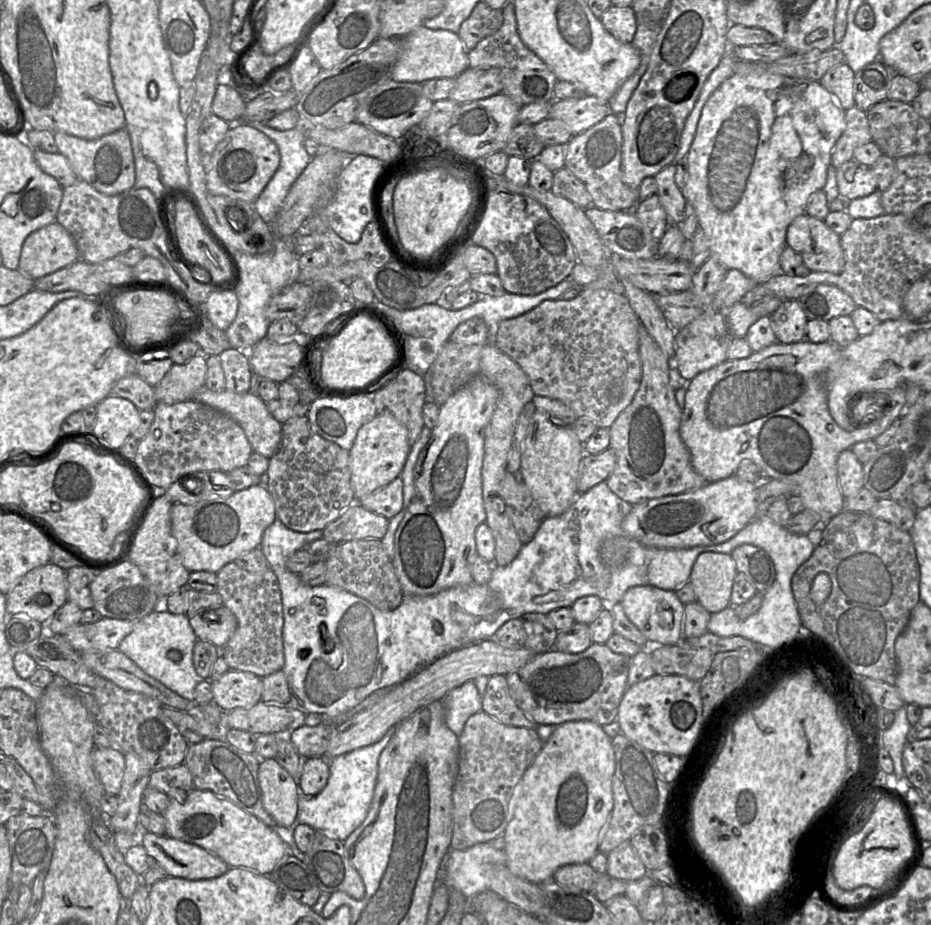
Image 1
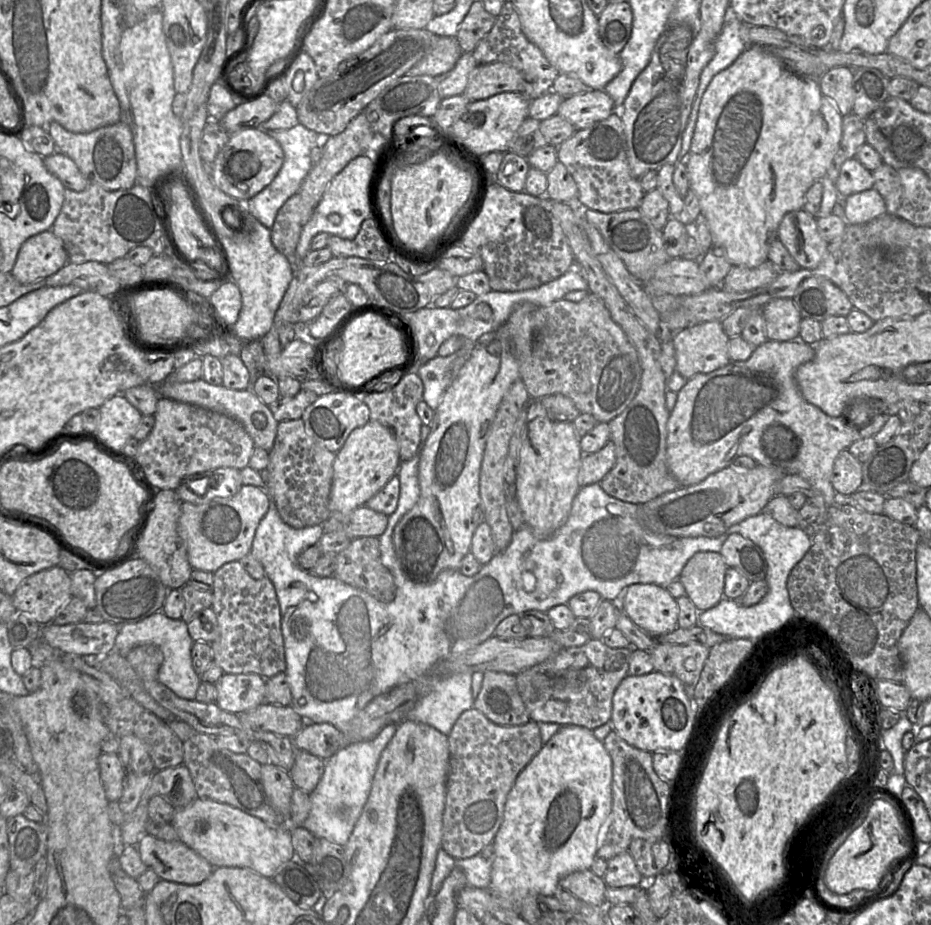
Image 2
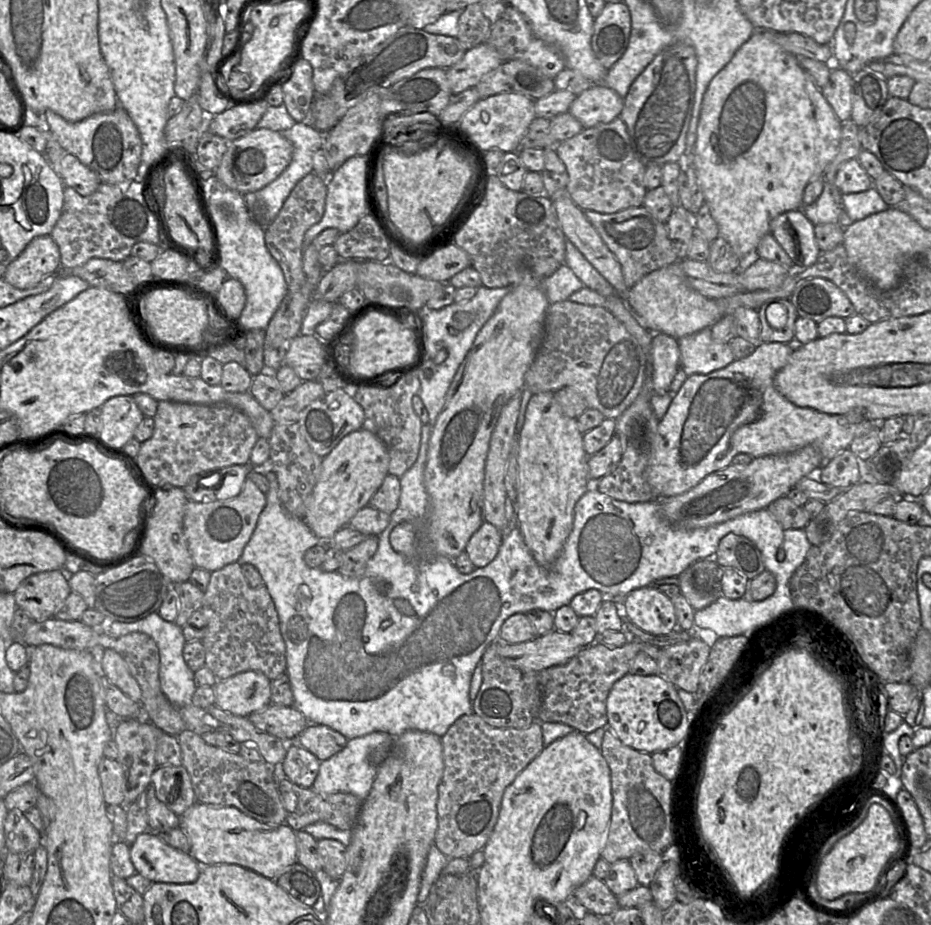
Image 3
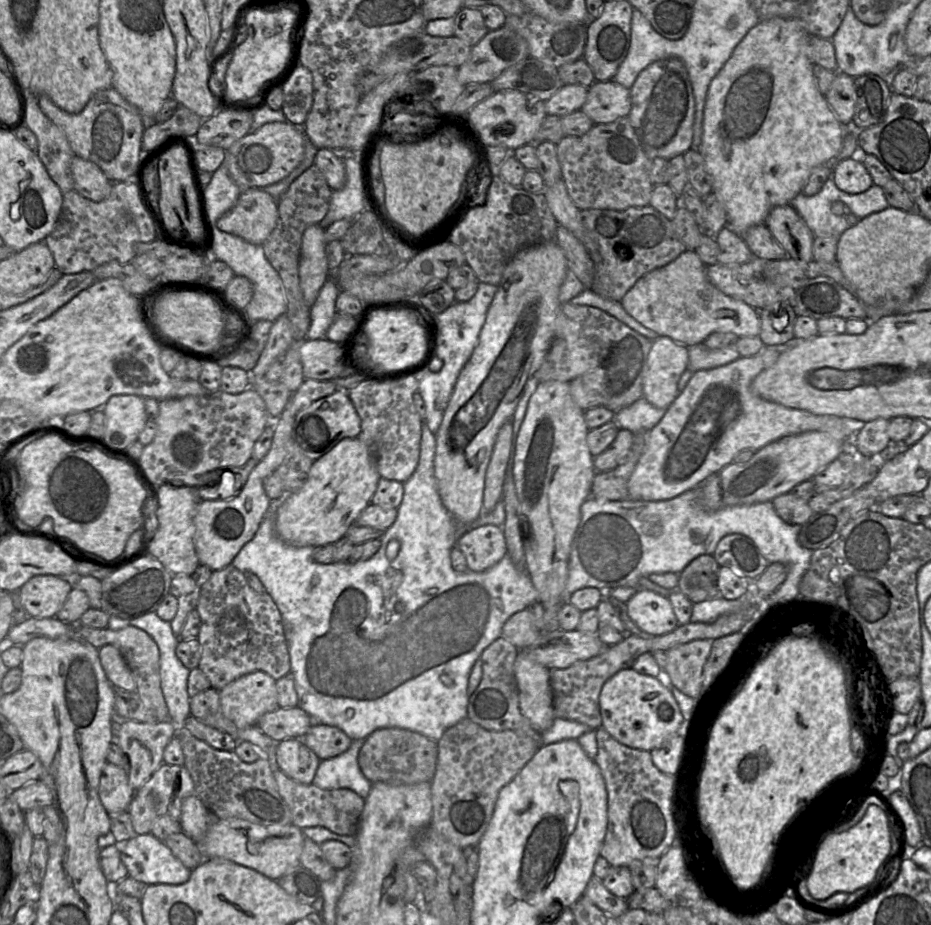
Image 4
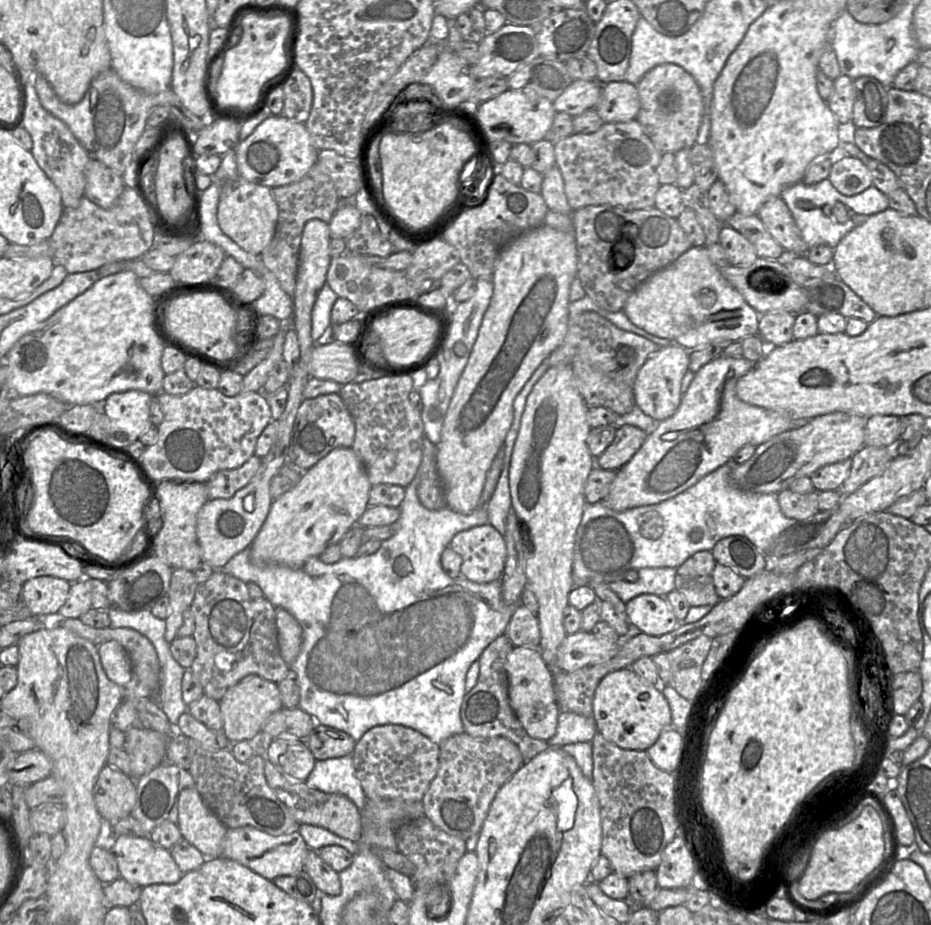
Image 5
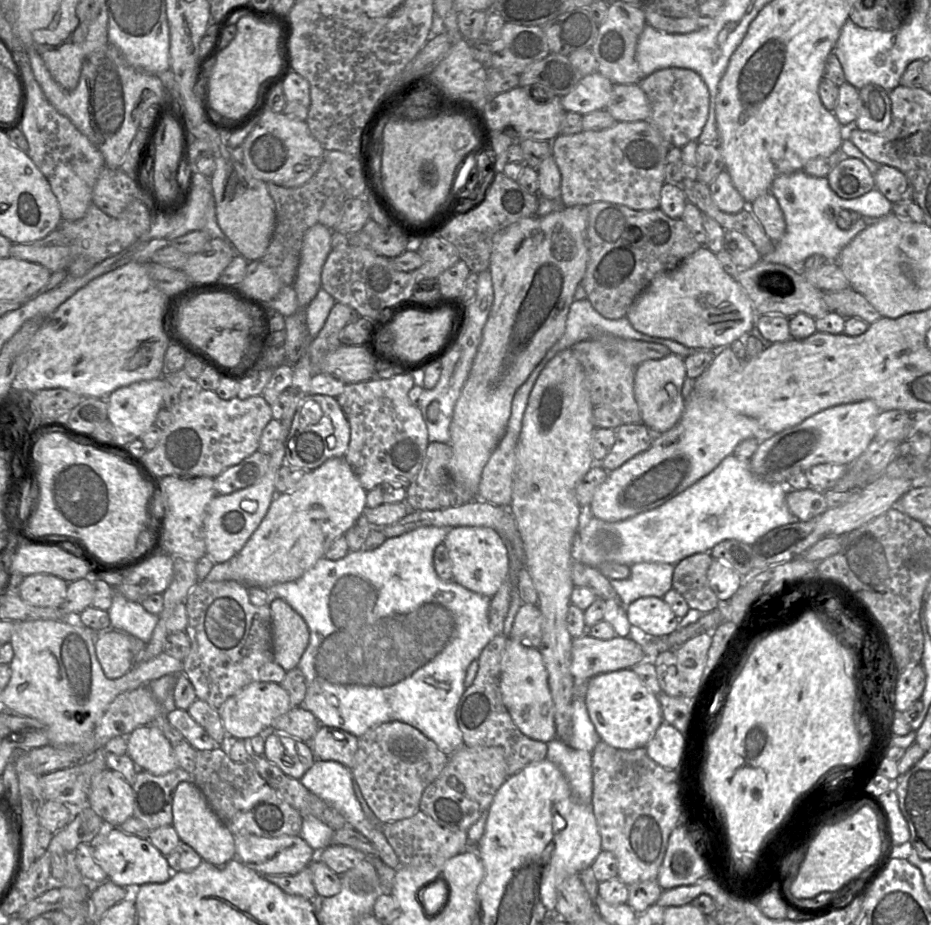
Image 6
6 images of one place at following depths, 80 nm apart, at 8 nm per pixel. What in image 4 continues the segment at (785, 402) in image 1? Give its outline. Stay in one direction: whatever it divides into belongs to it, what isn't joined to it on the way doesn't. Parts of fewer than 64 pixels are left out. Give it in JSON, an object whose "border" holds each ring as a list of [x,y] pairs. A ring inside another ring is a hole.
{"border":[[[765,346],[753,356],[740,356],[733,362],[716,368],[697,370],[684,390],[677,395],[661,420],[645,436],[644,450],[628,481],[628,500],[661,501],[672,499],[683,492],[698,487],[707,477],[732,463],[741,450],[757,451],[783,437],[807,431],[820,431],[844,443],[852,439],[866,422],[835,415],[816,415],[807,411],[788,408],[765,400],[754,394],[751,384],[763,370],[776,363],[782,348]]]}

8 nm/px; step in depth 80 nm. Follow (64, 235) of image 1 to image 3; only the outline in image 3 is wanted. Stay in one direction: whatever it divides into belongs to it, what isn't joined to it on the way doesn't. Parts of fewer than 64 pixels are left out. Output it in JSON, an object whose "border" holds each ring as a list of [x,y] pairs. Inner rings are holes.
{"border":[[[50,235],[38,236],[9,263],[3,279],[17,289],[28,289],[48,274],[58,272],[60,266],[60,251],[56,242]]]}

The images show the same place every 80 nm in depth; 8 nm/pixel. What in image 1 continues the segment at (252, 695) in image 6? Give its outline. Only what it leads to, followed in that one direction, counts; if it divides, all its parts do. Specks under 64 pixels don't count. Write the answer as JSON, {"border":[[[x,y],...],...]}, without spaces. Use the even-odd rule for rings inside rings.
{"border":[[[229,669],[210,681],[213,701],[222,711],[251,707],[261,701],[262,678],[251,672]]]}

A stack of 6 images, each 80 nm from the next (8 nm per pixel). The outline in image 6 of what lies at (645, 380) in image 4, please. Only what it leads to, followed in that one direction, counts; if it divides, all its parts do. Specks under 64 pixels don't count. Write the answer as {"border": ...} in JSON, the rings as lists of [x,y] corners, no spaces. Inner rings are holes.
{"border":[[[674,353],[661,358],[643,361],[635,369],[634,395],[641,419],[654,434],[660,434],[674,427],[685,409],[681,389],[686,378],[684,358]]]}

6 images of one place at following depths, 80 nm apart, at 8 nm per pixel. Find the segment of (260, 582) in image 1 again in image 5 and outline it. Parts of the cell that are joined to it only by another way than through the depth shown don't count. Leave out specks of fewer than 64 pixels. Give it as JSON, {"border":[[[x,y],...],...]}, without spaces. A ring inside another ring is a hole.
{"border":[[[214,570],[208,580],[198,585],[189,609],[195,619],[192,637],[197,645],[196,657],[190,670],[203,686],[206,696],[219,701],[230,687],[250,674],[258,675],[276,684],[286,677],[290,666],[281,657],[278,646],[276,607],[265,597],[253,599],[245,582],[221,570]]]}

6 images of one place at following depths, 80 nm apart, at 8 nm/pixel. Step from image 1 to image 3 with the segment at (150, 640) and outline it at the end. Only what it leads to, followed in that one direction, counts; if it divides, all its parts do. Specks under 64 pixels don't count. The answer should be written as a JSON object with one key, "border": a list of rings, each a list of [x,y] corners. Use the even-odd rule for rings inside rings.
{"border":[[[153,612],[136,622],[126,623],[113,621],[107,623],[100,631],[108,632],[118,638],[132,632],[142,632],[149,635],[157,644],[160,654],[159,681],[162,692],[168,701],[175,707],[183,707],[192,703],[192,696],[197,688],[194,681],[194,672],[188,667],[183,658],[183,648],[186,640],[183,630],[175,622],[165,621],[158,612]]]}

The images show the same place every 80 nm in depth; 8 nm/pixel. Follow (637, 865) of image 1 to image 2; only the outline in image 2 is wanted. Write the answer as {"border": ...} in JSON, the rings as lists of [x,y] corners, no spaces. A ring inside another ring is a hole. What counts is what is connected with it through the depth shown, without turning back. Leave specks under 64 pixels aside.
{"border":[[[628,851],[622,852],[607,861],[607,869],[603,880],[607,887],[638,886],[646,890],[646,882],[637,870]]]}

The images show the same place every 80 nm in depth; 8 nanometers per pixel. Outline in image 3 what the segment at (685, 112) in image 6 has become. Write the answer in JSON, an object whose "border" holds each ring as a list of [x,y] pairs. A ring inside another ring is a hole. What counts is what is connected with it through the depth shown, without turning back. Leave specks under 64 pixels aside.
{"border":[[[677,42],[662,49],[631,84],[620,118],[626,125],[632,149],[647,167],[682,162],[696,89],[697,56],[694,48]]]}

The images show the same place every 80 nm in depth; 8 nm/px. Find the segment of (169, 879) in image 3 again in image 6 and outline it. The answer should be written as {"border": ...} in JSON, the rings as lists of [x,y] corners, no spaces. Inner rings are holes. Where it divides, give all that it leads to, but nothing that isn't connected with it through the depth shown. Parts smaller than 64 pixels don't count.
{"border":[[[119,827],[113,828],[106,840],[94,848],[94,859],[116,885],[130,889],[130,893],[144,884],[165,883],[173,872],[164,856],[149,839],[126,834]]]}

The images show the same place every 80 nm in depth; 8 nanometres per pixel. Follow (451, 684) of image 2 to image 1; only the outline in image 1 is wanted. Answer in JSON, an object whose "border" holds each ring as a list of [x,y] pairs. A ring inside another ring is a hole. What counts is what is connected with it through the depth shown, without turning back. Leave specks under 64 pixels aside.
{"border":[[[473,680],[449,691],[442,699],[445,707],[445,722],[459,736],[467,719],[482,711],[482,697]]]}

